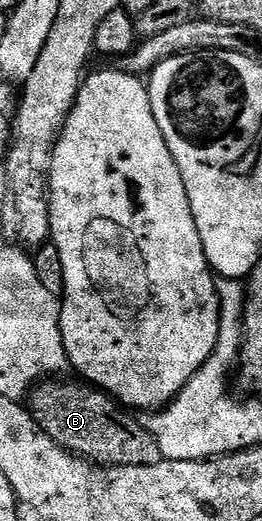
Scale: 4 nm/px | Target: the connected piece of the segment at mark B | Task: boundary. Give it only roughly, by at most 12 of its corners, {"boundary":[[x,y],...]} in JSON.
{"boundary":[[44,379],[31,417],[104,467],[163,461],[157,439],[98,388]]}

